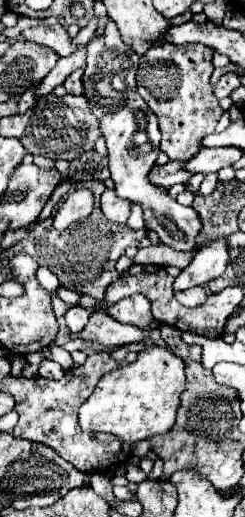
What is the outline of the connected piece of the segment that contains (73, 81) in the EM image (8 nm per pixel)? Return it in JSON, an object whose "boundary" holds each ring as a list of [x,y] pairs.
{"boundary":[[[80,68],[80,70],[72,72],[72,74],[70,74],[68,78],[66,78],[64,86],[66,86],[66,92],[68,92],[68,94],[82,94],[82,92],[84,92],[84,84],[82,84],[82,74],[84,74],[84,70]]]}

